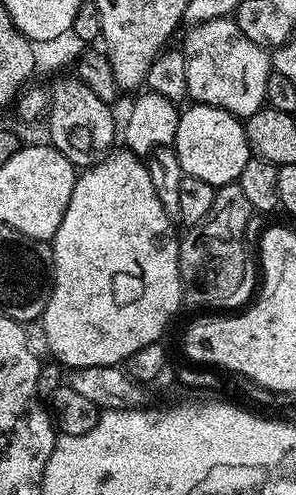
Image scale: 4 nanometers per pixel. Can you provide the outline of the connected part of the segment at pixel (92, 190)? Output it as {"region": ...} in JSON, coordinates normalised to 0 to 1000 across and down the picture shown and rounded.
{"region":[[[405,297],[389,305],[368,307],[361,313],[341,315],[321,329],[294,335],[260,356],[257,368],[250,370],[250,386],[236,394],[236,410],[223,418],[223,434],[209,434],[209,451],[196,459],[189,477],[176,481],[169,493],[176,499],[176,521],[182,523],[182,547],[189,558],[176,564],[176,594],[162,606],[162,618],[149,622],[149,638],[142,642],[142,655],[149,655],[149,689],[162,695],[162,705],[179,723],[206,739],[226,741],[233,747],[274,745],[277,741],[345,741],[348,737],[405,737],[409,733],[429,731],[439,717],[453,717],[453,709],[480,709],[480,701],[493,701],[507,693],[541,689],[551,683],[554,663],[581,648],[581,638],[608,624],[608,592],[615,600],[615,578],[608,574],[608,543],[605,543],[605,507],[611,481],[595,475],[595,463],[588,457],[584,440],[571,438],[564,426],[547,418],[547,402],[534,402],[534,386],[520,386],[520,370],[507,370],[507,345],[490,337],[483,323],[463,311],[436,305],[429,299]]]}

